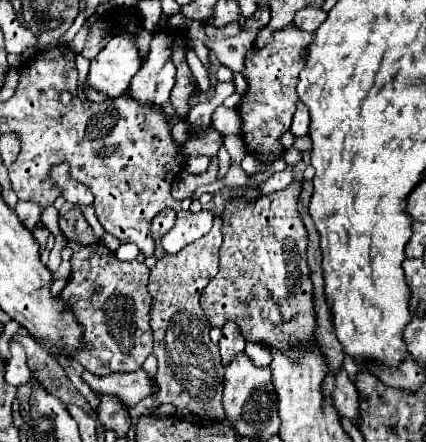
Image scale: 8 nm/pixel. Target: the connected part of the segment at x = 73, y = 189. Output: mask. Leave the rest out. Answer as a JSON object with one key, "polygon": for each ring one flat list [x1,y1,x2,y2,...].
{"polygon":[[70,167,66,169,52,169,50,173,50,179,56,183,56,187,60,189,60,195,66,199,66,201,72,201,72,203,92,203,94,197,92,193,84,187,84,185,78,185,78,181,74,181,68,173]]}

